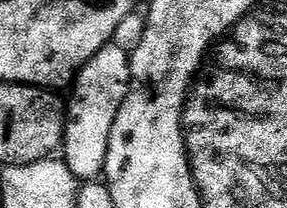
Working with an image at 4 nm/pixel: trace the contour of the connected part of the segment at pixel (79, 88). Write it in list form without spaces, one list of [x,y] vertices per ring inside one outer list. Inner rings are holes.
[[[111,42],[81,68],[71,85],[73,97],[67,100],[63,159],[79,182],[97,182],[102,179],[111,126],[115,126],[115,118],[119,118],[119,110],[129,93],[130,59],[130,53],[119,50],[119,46]]]

